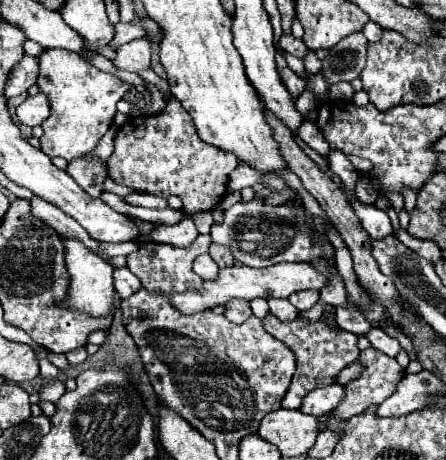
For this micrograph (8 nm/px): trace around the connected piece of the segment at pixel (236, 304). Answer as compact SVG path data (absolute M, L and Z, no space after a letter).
M229 299L225 303L225 313L223 315L233 323L243 323L251 315L249 301L245 301L245 299Z

